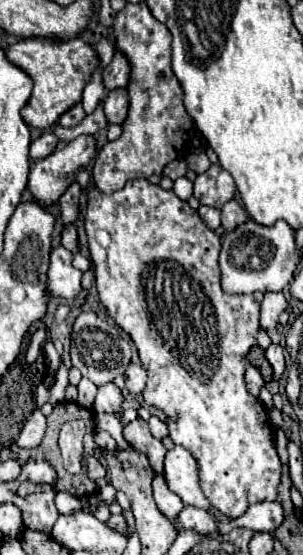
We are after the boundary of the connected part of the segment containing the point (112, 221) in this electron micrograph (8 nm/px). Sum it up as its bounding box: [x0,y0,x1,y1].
[85,179,281,519]

